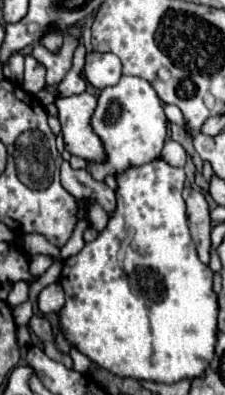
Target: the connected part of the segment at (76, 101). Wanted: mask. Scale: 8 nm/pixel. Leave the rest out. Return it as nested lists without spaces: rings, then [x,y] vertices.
[[[85,91],[71,97],[55,97],[55,105],[57,117],[61,121],[65,149],[71,155],[83,157],[87,161],[101,161],[101,157],[105,157],[103,143],[89,125],[97,97]]]

